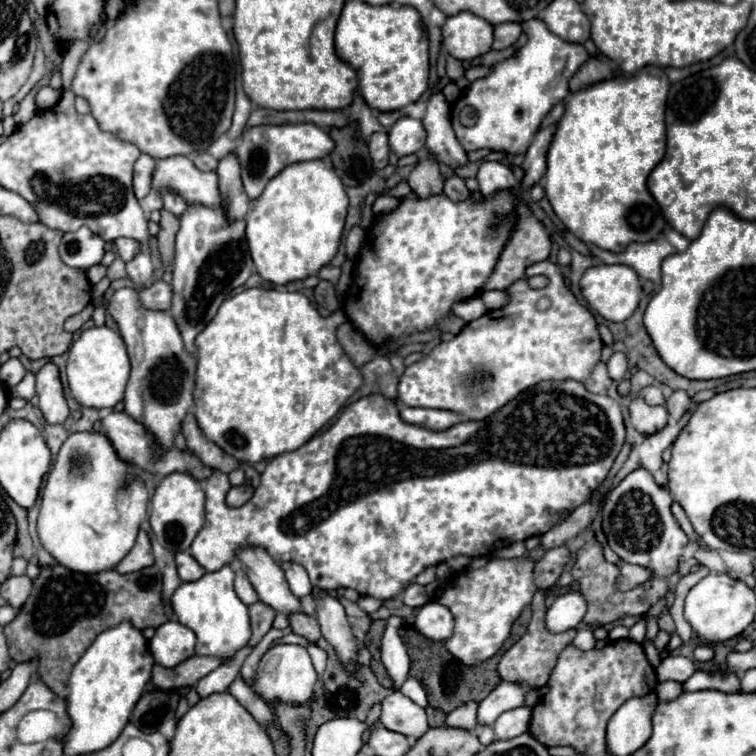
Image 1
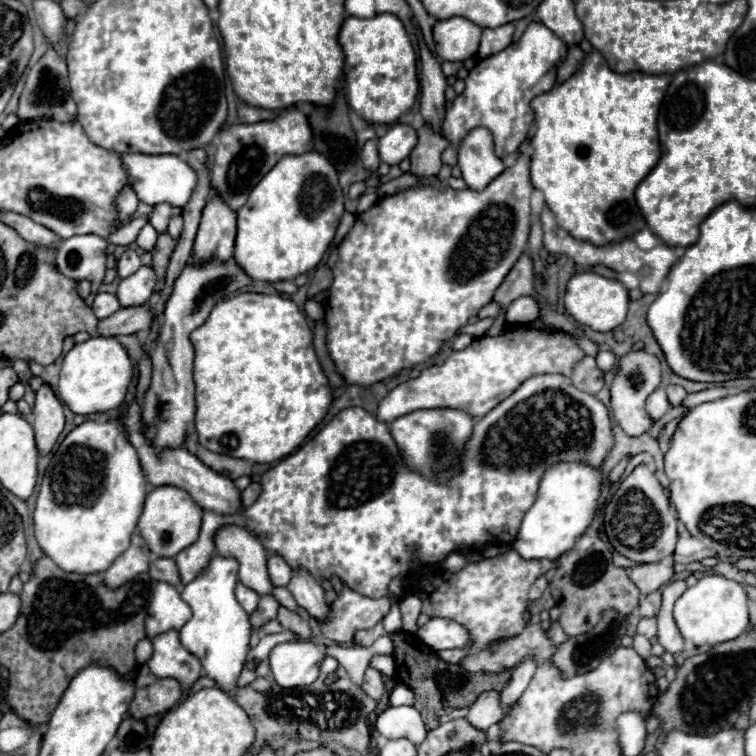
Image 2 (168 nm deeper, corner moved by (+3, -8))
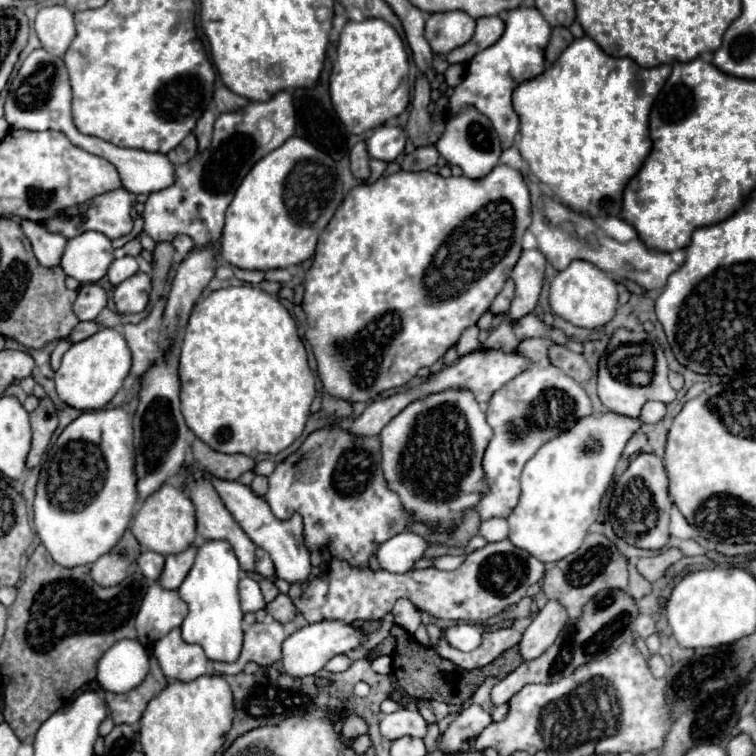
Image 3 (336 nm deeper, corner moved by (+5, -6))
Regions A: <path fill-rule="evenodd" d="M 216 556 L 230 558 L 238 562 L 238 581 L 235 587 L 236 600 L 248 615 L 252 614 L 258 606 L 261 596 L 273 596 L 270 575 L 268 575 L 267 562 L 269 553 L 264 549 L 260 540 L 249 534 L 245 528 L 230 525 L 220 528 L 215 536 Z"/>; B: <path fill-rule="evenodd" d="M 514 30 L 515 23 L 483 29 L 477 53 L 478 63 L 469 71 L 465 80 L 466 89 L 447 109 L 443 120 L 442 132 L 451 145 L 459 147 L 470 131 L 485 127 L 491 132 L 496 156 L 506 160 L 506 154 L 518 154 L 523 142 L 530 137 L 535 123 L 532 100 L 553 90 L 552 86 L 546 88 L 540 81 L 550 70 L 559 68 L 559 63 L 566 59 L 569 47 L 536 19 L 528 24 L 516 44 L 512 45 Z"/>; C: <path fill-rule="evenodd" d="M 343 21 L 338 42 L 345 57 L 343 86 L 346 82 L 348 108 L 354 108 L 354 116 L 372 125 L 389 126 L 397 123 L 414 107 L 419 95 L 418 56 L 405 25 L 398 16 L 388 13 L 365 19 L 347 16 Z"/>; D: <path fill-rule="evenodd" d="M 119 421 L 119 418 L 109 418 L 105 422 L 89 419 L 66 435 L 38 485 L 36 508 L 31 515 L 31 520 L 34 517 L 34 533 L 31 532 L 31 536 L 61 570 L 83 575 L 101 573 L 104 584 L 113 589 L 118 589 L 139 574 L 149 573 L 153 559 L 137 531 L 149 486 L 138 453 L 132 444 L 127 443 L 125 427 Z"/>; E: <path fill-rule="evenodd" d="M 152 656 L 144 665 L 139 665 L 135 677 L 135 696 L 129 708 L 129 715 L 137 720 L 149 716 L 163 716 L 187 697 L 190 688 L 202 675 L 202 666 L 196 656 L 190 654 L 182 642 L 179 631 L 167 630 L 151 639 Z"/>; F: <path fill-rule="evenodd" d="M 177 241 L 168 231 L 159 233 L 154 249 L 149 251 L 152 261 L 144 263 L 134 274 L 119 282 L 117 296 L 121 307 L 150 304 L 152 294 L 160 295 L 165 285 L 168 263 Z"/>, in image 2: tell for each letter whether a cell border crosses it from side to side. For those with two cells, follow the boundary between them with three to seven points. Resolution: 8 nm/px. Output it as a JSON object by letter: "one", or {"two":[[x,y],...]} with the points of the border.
{"A":{"two":[[238,581],[253,589],[260,597]]},"B":{"two":[[511,44],[497,53],[478,60]]},"C":"one","D":{"two":[[136,530],[131,535],[127,547],[108,567],[100,572]]},"E":{"two":[[147,663],[146,665],[159,677],[174,677],[181,684],[184,697]]},"F":{"two":[[149,262],[156,276],[154,287],[156,293]]}}

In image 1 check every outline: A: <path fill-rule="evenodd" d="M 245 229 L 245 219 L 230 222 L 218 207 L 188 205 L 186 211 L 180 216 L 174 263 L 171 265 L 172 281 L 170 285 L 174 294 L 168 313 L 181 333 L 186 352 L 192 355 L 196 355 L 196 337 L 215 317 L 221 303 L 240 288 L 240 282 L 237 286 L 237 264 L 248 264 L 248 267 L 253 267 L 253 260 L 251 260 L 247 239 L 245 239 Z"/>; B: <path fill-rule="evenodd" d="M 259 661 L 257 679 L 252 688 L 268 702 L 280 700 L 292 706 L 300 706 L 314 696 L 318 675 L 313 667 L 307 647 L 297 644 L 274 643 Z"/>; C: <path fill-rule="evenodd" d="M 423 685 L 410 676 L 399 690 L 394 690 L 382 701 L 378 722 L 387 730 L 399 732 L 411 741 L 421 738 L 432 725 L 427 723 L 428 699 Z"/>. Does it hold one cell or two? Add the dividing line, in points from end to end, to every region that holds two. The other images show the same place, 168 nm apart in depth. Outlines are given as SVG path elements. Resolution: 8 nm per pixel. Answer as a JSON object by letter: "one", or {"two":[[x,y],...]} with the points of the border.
{"A":"one","B":"one","C":{"two":[[399,691],[413,700],[426,709]]}}

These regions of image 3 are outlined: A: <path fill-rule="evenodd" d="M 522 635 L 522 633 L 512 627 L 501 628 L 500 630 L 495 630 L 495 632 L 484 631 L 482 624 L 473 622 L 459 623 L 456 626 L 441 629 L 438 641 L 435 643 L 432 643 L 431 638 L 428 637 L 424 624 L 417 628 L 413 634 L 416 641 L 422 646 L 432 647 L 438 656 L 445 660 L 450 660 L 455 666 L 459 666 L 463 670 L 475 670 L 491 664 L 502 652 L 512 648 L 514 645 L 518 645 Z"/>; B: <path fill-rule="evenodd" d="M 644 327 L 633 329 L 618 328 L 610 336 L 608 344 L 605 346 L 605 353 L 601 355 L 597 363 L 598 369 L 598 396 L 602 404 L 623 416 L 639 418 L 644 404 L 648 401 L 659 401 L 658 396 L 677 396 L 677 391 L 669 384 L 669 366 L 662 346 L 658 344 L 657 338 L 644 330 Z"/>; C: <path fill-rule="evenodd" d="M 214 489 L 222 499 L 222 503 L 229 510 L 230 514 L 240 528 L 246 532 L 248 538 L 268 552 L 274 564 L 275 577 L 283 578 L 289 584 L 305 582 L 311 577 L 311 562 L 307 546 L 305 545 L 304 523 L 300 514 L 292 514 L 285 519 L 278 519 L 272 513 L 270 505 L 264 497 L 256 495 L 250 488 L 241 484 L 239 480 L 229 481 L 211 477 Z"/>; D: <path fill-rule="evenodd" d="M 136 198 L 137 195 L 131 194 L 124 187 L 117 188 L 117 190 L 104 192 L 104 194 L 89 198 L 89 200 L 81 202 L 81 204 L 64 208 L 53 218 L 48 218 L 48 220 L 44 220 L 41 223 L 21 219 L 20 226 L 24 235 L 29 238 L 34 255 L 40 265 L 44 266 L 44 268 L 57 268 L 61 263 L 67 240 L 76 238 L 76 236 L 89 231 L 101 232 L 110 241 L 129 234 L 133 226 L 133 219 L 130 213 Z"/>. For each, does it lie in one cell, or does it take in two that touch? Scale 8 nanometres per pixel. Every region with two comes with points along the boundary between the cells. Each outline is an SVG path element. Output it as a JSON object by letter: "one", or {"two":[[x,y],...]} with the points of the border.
{"A":{"two":[[445,629],[446,640],[464,651],[479,645],[483,630]]},"B":"one","C":"one","D":{"two":[[40,225],[49,231],[63,235],[67,239]]}}

